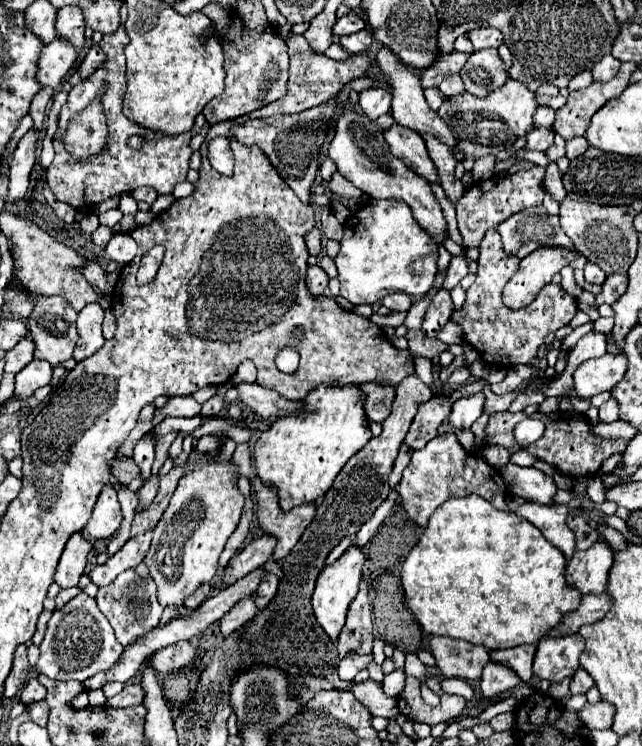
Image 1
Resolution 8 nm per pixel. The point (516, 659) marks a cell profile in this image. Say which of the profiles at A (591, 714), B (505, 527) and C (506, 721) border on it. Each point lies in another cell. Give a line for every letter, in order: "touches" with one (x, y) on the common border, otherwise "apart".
A: apart
B: touches (512, 647)
C: apart

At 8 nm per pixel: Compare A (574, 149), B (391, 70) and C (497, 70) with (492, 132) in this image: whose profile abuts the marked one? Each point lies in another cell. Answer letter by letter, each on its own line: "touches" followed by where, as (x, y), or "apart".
A: apart
B: touches (451, 133)
C: touches (488, 91)

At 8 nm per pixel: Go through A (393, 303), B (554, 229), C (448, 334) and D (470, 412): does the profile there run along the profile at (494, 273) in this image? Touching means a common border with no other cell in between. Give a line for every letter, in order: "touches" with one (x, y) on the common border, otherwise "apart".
A: apart
B: touches (502, 244)
C: touches (461, 328)
D: apart

